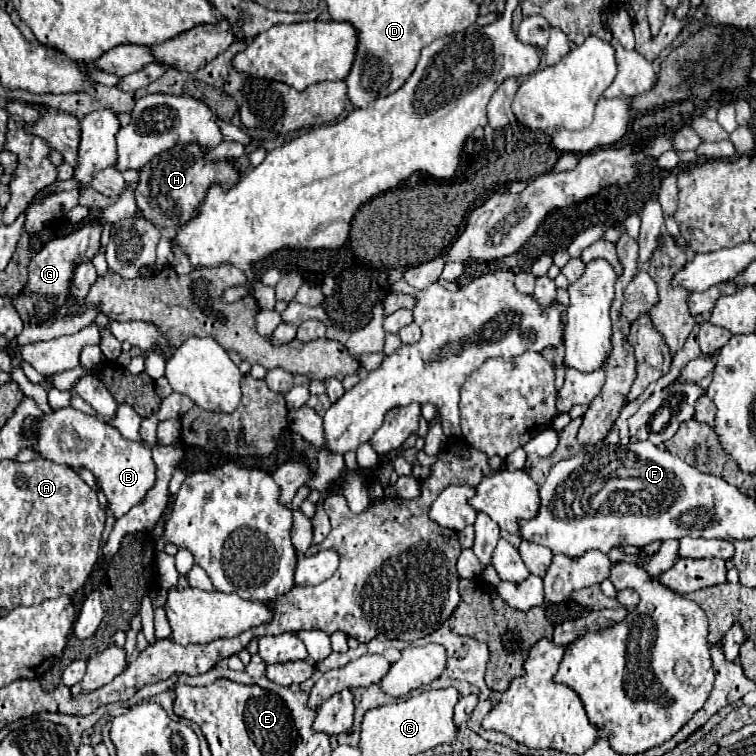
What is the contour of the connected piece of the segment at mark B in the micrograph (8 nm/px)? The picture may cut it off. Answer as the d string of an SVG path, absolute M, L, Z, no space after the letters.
M67 406L53 414L45 414L37 428L41 434L35 446L39 456L57 464L67 464L73 470L79 470L81 466L89 468L99 478L101 490L105 492L115 518L121 518L131 510L131 506L139 504L147 496L147 490L155 484L155 464L151 450L141 442L125 440L117 428L95 416Z

